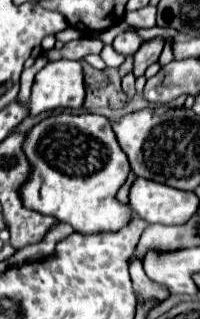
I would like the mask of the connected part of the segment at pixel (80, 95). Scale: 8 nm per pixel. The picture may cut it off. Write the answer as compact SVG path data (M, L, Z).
M76 60L48 62L34 78L30 94L30 116L56 108L80 108L84 100L82 66Z

